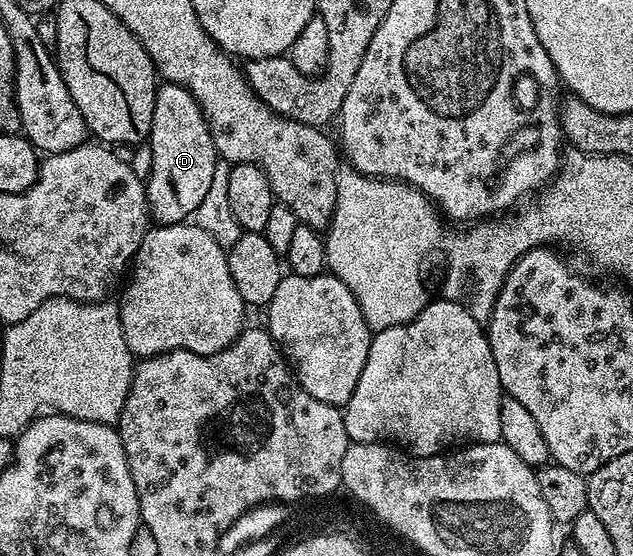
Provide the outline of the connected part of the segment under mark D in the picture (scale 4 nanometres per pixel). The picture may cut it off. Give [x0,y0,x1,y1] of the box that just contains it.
[146,84,217,225]

